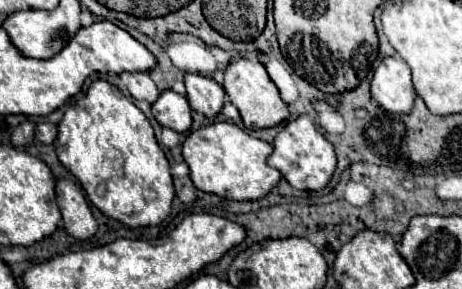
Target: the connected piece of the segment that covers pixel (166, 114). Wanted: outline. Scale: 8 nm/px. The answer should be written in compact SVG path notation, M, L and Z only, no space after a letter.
M164 90L160 98L152 104L152 116L158 120L160 126L172 128L176 132L190 130L192 116L190 104L184 96L176 94L174 90Z

